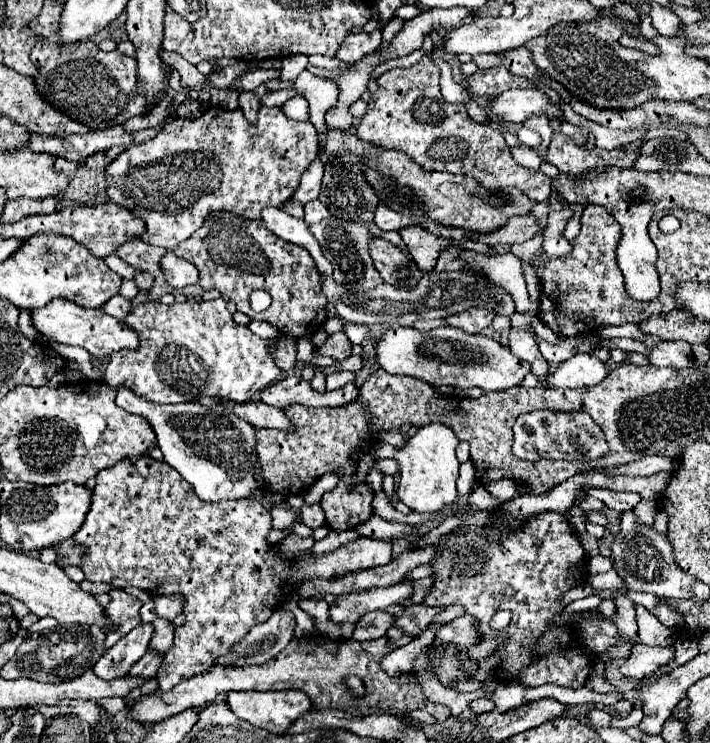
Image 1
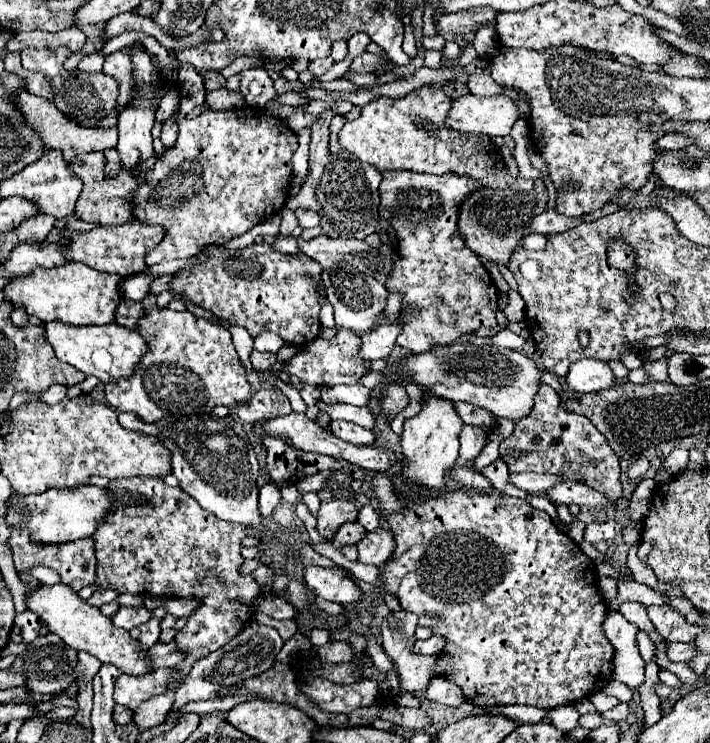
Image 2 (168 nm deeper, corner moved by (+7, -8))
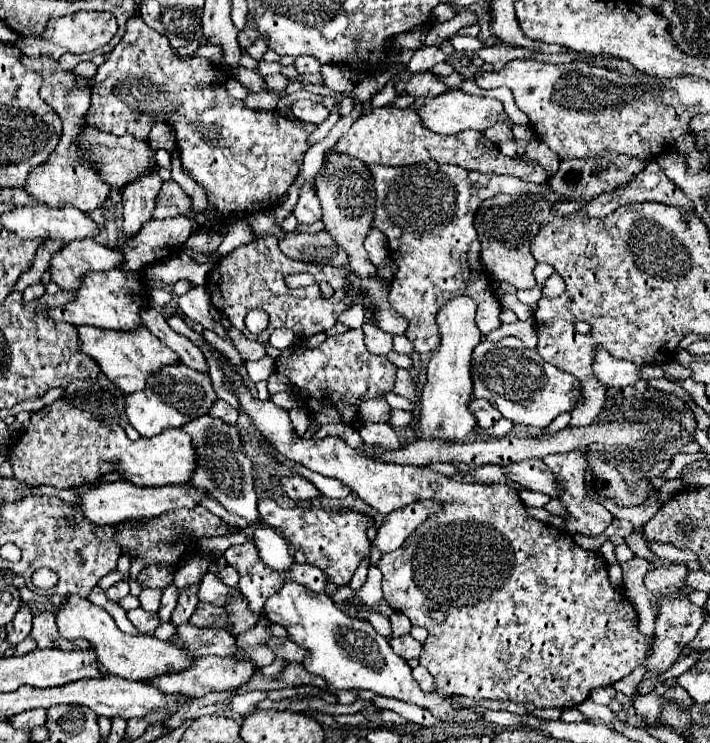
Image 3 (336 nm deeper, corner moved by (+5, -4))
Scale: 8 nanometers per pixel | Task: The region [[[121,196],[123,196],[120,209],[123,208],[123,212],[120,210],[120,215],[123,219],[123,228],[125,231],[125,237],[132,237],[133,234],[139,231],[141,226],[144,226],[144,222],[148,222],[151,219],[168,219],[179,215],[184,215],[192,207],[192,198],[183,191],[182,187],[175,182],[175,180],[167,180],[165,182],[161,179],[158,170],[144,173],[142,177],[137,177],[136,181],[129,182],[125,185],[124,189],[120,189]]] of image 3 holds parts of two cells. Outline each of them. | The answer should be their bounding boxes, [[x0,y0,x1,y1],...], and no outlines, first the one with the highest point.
[[120,170,163,237],[152,180,192,219]]

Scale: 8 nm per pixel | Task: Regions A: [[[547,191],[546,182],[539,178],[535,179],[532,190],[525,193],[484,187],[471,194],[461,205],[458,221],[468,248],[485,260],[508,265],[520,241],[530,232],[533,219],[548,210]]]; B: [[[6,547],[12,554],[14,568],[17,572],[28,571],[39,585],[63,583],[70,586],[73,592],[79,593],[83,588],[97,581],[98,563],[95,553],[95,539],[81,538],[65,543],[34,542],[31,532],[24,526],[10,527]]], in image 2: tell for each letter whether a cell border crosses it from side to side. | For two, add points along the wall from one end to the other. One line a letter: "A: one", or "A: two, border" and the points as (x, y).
A: one
B: two, border (27, 570), (35, 565), (47, 565), (58, 573), (61, 582)

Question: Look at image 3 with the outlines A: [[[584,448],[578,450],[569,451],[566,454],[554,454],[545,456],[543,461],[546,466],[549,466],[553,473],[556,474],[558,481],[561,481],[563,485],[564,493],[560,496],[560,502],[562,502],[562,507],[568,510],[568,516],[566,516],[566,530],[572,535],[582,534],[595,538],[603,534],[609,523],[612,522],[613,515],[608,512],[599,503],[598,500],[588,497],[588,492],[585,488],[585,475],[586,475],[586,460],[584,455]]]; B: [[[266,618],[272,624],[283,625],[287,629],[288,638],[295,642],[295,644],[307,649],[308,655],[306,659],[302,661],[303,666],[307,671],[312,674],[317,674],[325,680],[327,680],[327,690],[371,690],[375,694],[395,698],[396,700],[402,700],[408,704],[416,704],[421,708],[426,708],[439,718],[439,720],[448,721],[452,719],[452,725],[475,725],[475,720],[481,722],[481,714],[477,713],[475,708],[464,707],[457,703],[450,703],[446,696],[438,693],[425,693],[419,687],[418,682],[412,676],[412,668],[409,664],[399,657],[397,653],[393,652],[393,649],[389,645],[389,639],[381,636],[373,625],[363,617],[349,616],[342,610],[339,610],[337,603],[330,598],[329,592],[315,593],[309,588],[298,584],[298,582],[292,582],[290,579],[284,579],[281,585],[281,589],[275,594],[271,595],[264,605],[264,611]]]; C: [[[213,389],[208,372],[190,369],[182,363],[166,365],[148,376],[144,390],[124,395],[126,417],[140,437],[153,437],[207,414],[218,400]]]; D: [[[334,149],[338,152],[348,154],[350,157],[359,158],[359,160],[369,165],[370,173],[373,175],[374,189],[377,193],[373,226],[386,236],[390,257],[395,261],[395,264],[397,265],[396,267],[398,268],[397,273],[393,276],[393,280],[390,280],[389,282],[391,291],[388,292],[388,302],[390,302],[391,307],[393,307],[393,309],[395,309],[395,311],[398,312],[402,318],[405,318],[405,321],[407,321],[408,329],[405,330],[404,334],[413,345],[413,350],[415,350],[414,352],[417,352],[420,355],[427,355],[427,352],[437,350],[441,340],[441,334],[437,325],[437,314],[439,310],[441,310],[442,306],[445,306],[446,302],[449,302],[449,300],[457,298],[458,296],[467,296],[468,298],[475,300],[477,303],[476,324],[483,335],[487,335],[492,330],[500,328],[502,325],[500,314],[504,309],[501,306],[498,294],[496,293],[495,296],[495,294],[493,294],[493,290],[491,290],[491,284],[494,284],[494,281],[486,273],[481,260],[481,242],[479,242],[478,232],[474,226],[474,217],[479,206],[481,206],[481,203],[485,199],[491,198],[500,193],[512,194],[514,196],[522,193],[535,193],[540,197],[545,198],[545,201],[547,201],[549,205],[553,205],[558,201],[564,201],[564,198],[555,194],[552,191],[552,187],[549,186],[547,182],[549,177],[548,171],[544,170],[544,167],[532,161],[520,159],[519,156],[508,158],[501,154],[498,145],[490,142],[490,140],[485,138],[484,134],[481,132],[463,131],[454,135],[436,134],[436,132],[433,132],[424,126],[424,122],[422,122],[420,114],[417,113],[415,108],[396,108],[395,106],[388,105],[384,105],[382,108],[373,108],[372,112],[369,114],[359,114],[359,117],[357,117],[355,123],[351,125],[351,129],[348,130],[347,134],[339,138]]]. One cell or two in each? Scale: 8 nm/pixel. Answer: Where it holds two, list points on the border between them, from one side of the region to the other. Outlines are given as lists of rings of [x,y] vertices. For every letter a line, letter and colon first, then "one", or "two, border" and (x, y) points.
A: one
B: one
C: one
D: two, border (369, 165), (402, 166), (434, 160), (484, 173), (515, 175), (531, 183), (546, 182)

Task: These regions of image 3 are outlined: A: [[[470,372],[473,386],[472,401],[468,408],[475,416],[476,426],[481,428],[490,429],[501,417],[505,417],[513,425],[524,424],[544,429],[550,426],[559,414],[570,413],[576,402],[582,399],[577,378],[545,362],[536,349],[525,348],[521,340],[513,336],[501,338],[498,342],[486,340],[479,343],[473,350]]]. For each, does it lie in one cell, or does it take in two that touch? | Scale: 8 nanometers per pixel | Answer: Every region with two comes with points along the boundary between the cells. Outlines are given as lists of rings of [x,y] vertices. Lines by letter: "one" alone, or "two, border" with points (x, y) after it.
A: two, border (472, 401), (478, 399), (485, 400), (502, 416)

